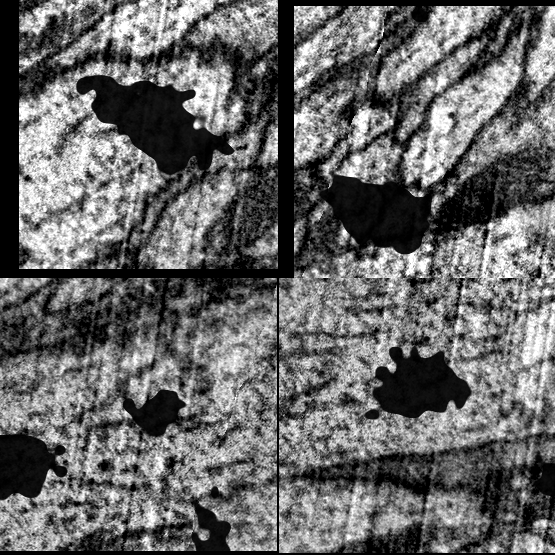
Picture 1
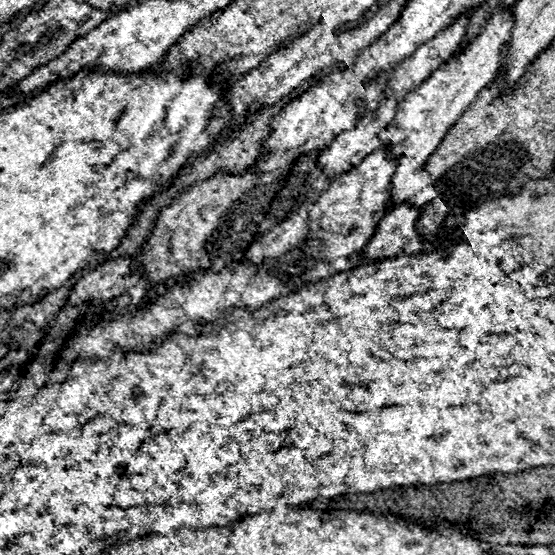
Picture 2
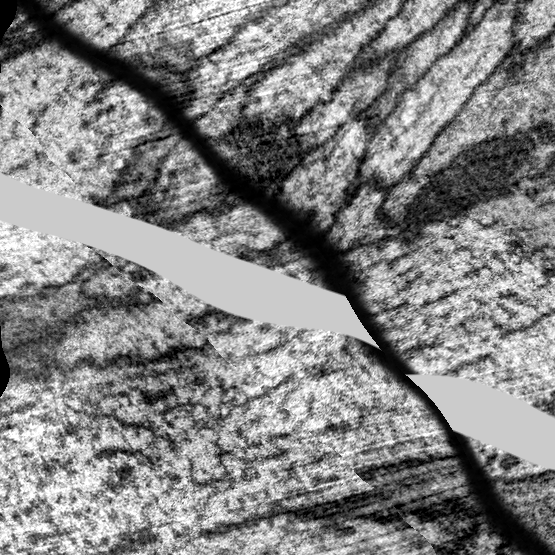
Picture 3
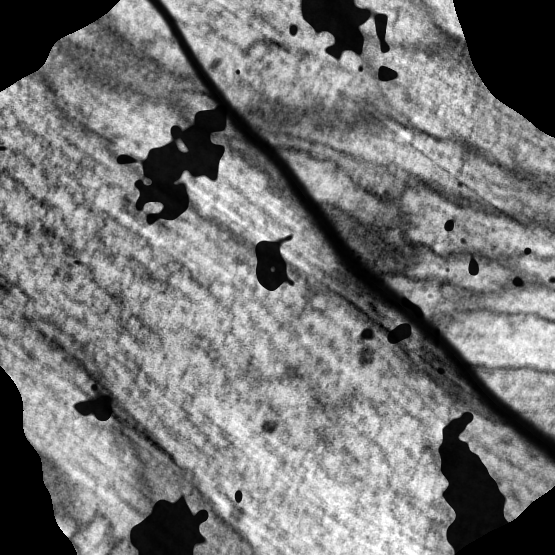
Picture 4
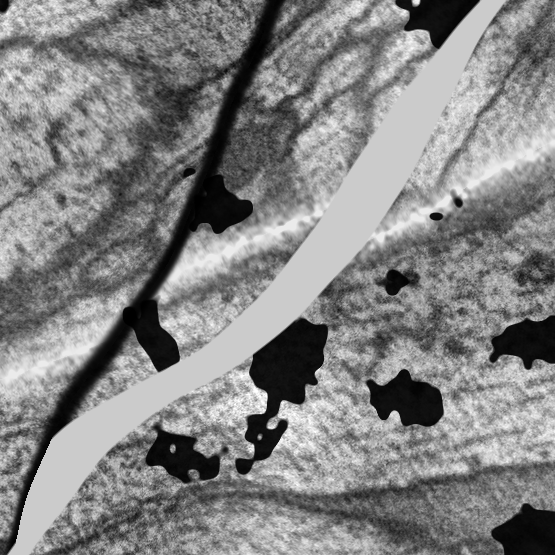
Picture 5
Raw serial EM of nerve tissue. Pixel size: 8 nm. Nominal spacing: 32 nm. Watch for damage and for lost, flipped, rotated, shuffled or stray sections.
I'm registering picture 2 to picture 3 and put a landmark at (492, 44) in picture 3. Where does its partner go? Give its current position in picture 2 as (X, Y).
(495, 48)

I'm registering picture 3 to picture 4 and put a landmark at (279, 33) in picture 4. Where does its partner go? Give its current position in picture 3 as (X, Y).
(91, 84)

